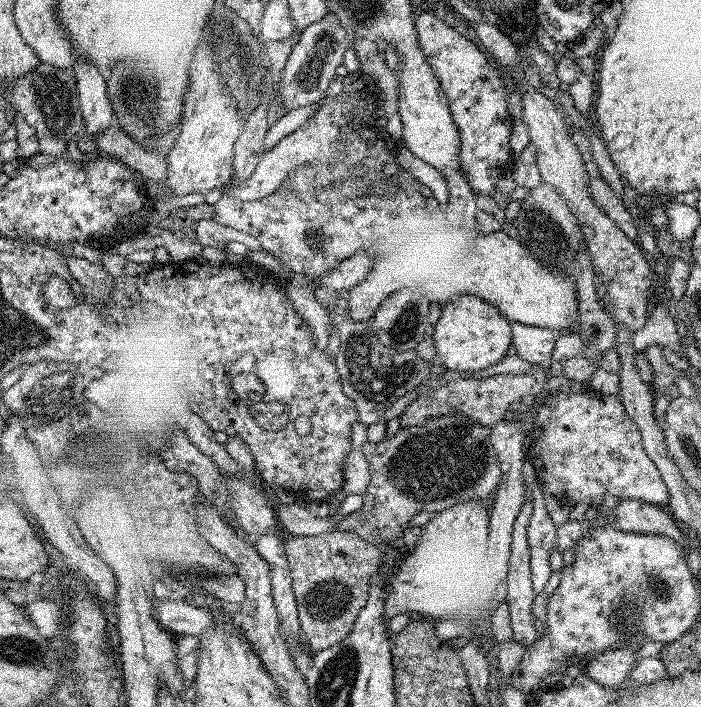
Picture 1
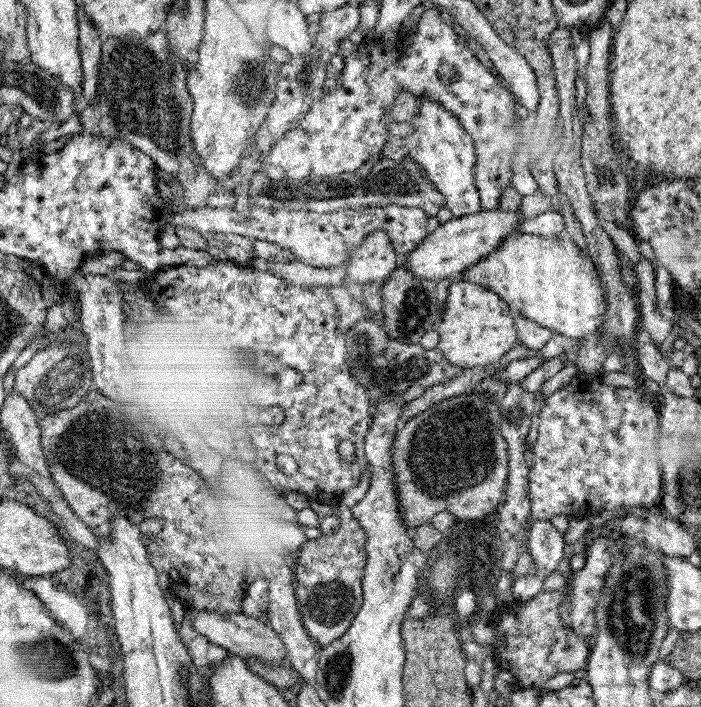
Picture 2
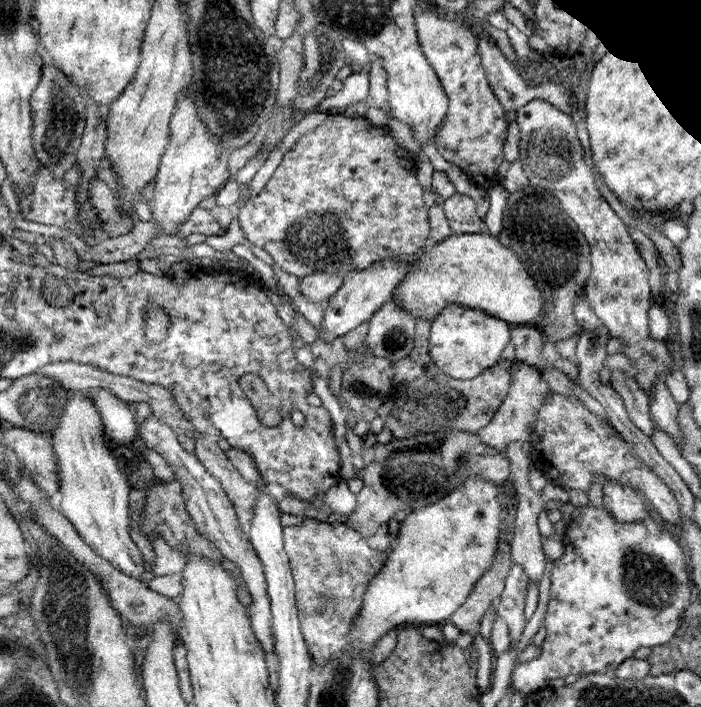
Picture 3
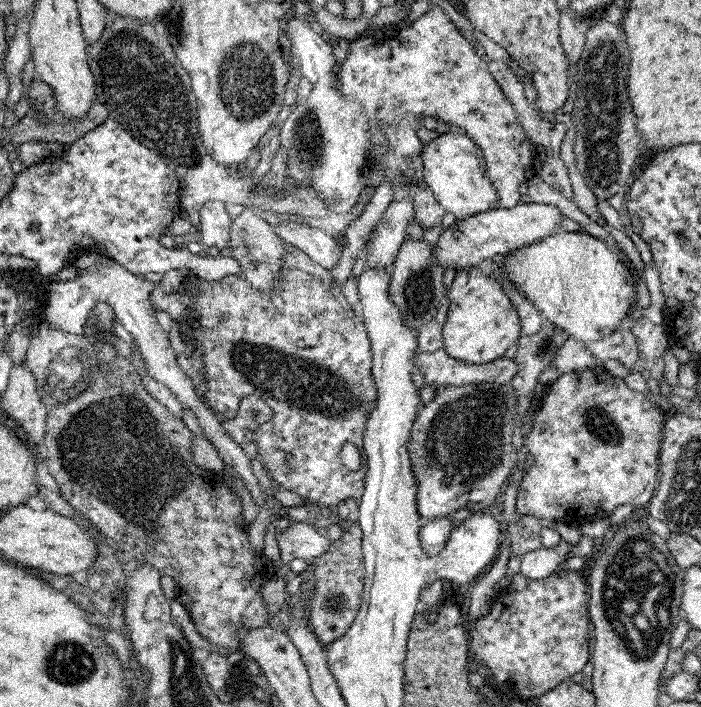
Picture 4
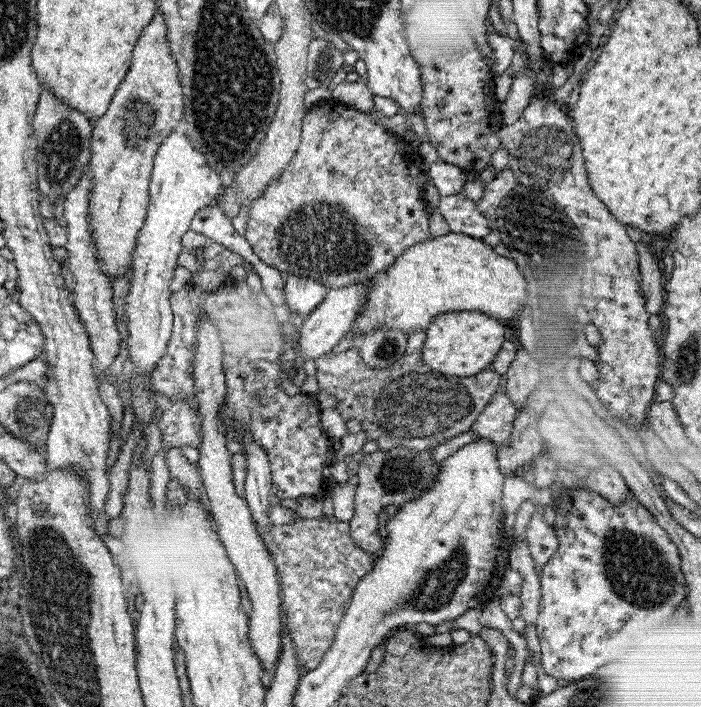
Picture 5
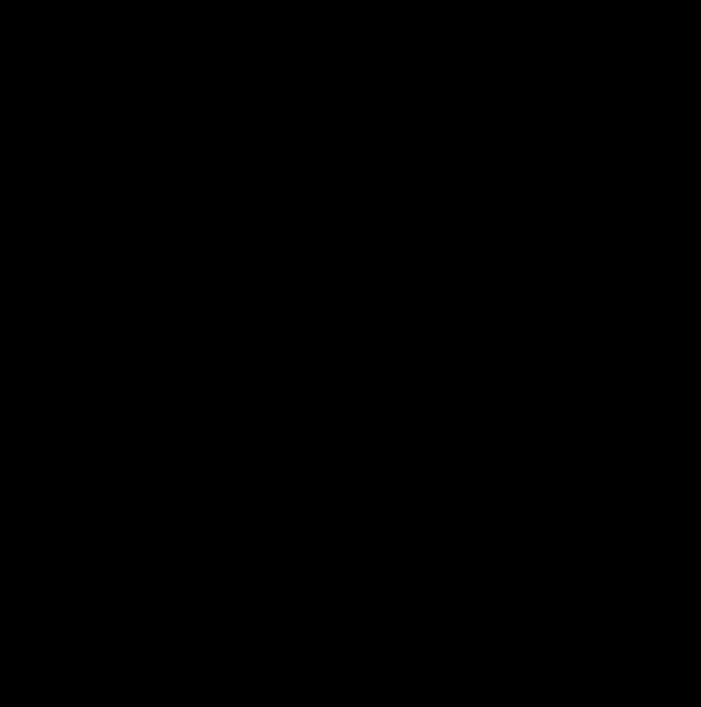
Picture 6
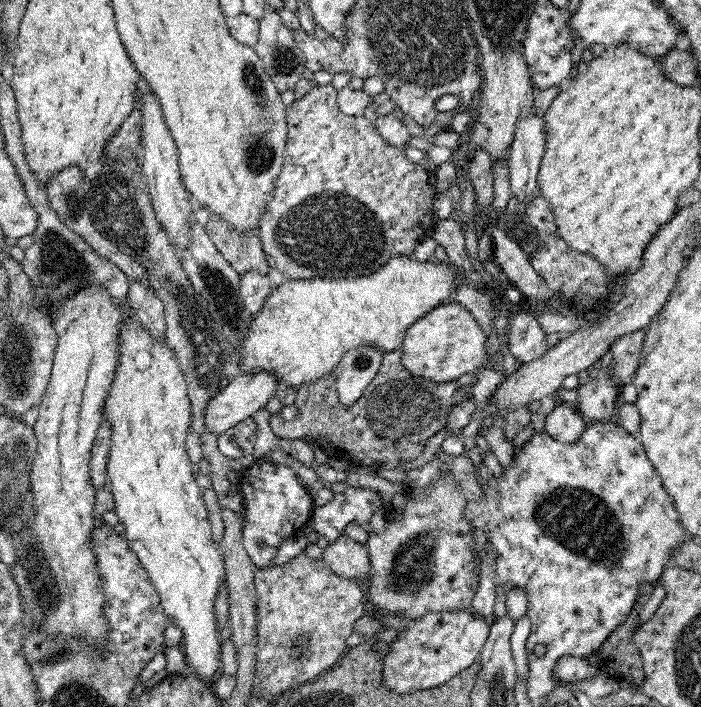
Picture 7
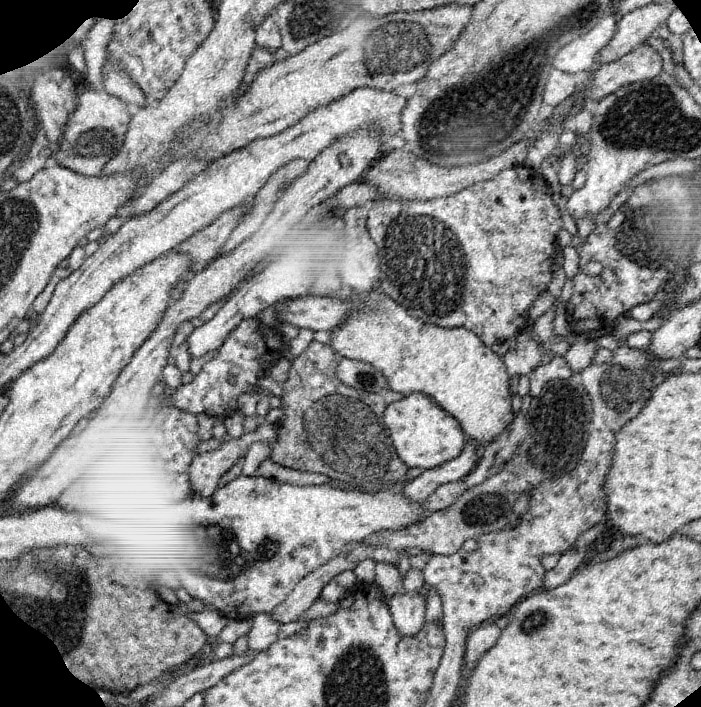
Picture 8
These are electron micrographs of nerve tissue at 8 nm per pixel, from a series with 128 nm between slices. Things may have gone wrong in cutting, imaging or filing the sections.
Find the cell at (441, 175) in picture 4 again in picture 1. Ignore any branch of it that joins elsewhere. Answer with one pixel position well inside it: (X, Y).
(370, 1)

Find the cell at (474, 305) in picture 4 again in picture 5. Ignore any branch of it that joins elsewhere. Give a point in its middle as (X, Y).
(459, 344)

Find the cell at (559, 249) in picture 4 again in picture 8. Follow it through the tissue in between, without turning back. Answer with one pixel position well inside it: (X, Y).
(463, 376)

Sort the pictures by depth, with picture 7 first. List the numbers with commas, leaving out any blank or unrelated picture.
7, 8, 5, 3, 1, 2, 4

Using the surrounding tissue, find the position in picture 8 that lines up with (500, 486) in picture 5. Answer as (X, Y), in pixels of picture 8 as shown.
(336, 553)

